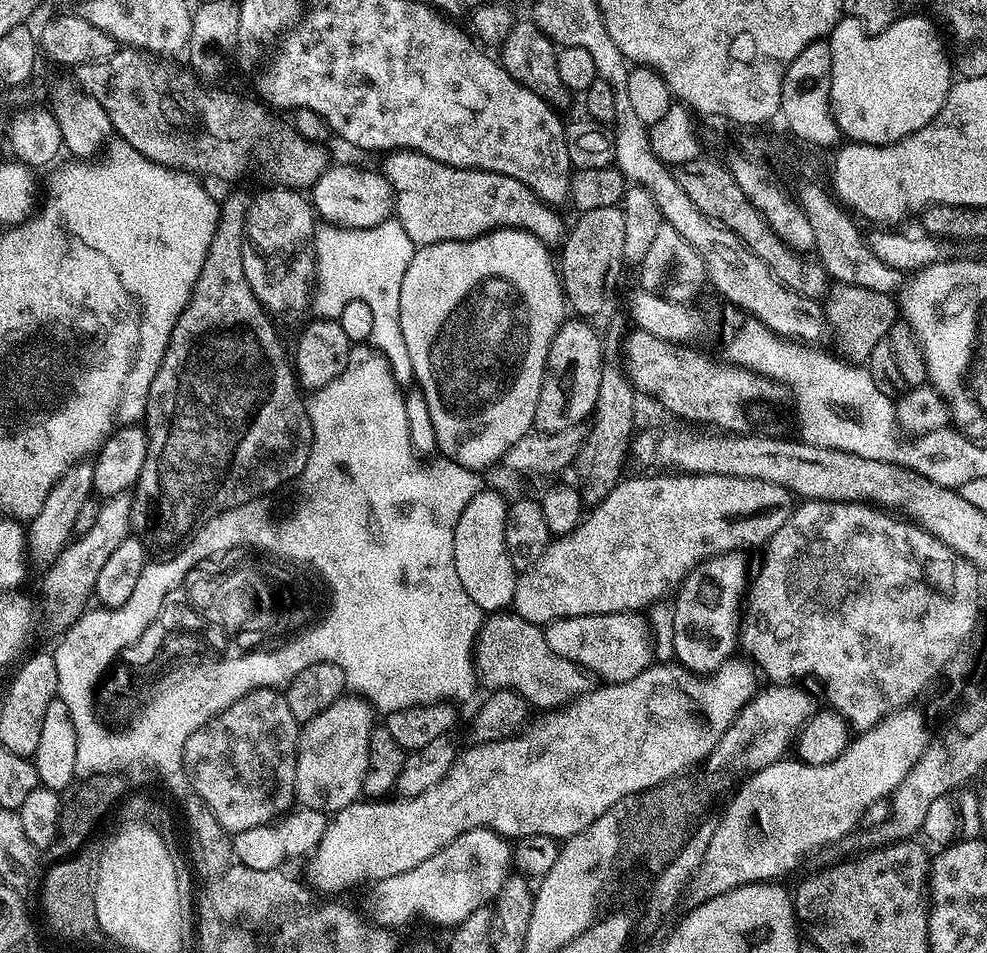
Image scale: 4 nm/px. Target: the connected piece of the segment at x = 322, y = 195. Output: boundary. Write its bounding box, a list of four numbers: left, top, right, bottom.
[310,162,394,228]

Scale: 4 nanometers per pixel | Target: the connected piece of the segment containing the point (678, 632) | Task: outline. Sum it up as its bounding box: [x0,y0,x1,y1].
[672,551,748,674]

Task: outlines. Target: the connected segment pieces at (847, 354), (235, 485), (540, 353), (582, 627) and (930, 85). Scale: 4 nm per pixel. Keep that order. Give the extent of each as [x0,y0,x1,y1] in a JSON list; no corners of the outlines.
[[822,283,898,365],[130,196,312,554],[401,228,566,470],[544,612,654,684],[827,14,954,144]]

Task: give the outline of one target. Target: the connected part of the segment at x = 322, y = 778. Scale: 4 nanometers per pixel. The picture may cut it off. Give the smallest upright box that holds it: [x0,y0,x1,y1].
[296,695,374,814]

